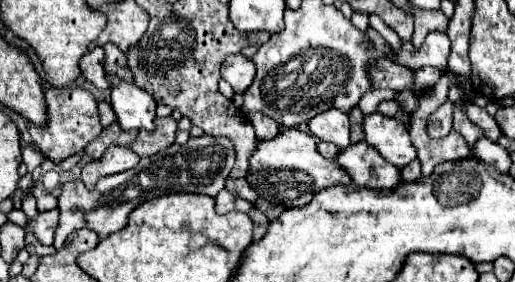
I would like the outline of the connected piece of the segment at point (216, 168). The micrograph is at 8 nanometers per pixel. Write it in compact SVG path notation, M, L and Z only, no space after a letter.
M189 138L185 146L171 144L155 156L141 158L139 164L127 172L107 176L89 192L81 180L71 180L63 184L59 194L59 226L55 230L53 246L59 250L65 238L79 228L89 228L99 234L99 238L109 236L127 224L127 216L143 202L173 194L173 192L195 192L217 196L225 188L225 178L235 164L235 150L229 138Z

